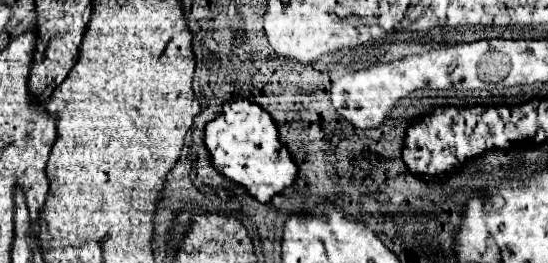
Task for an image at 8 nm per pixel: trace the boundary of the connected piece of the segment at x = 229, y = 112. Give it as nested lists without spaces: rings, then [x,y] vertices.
[[[247,99],[223,103],[223,111],[205,125],[203,143],[211,155],[215,171],[231,183],[241,185],[259,203],[269,203],[275,193],[283,191],[297,179],[297,165],[279,141],[275,121],[265,109]]]

